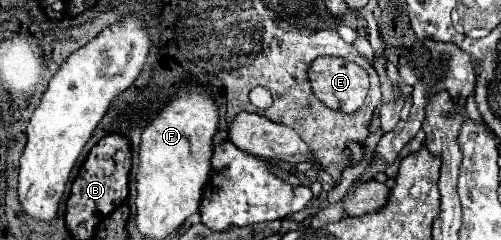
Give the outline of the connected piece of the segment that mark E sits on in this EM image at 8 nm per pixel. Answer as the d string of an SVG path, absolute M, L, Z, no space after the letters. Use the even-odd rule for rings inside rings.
M321 56L311 62L311 68L307 72L309 72L309 82L315 96L325 106L341 112L355 112L357 108L361 108L369 90L369 74L359 64L349 62L347 58L341 58L341 56Z

